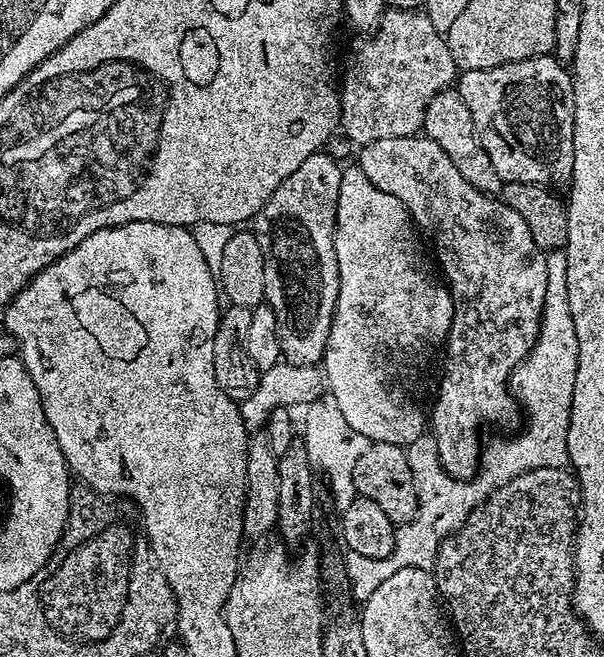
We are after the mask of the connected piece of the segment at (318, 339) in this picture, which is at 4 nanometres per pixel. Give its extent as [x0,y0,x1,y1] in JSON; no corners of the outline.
[254,151,341,366]

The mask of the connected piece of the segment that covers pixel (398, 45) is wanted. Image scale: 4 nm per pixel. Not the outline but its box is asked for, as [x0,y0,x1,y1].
[338,7,458,146]

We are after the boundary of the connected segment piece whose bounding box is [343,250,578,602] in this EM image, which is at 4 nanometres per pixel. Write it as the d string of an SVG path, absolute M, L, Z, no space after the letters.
M562 250L547 253L546 262L546 296L542 302L542 318L540 319L540 333L536 336L534 346L528 352L526 359L520 361L510 377L512 395L515 396L517 405L522 409L522 424L524 429L520 436L512 436L509 440L494 440L483 447L480 453L480 467L475 476L470 480L455 480L439 460L436 459L436 445L431 439L421 438L413 440L407 445L410 474L414 478L414 490L418 498L416 516L413 520L407 520L399 525L396 536L392 540L390 554L382 558L362 558L362 554L354 554L345 551L344 572L348 575L348 588L357 602L363 602L394 574L403 568L427 568L431 569L436 562L436 551L440 548L440 542L456 531L464 524L466 518L486 499L493 490L500 488L506 482L518 478L518 474L526 474L530 470L539 468L562 468L568 464L568 447L566 446L566 434L570 424L570 410L574 396L574 378L578 364L578 336L574 334L574 318L570 314L570 302L566 294L566 254Z

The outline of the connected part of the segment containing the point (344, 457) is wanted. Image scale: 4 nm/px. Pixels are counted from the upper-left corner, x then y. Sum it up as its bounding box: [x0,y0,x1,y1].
[302,394,370,512]

